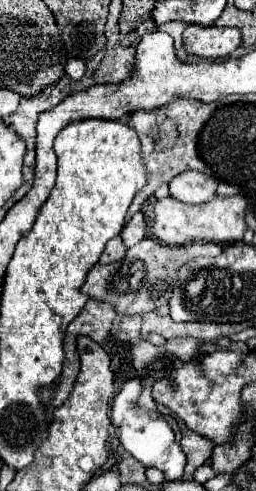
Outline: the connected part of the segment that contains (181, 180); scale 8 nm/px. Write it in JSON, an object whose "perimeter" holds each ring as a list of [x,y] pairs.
{"perimeter":[[[185,171],[173,177],[169,183],[169,195],[183,203],[207,203],[213,199],[217,189],[217,181],[199,171]]]}

